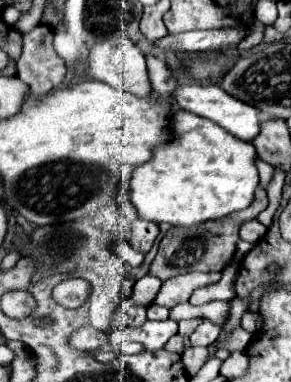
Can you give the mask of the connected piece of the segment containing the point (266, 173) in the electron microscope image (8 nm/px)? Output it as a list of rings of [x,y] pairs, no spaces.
[[[256,158],[256,166],[258,166],[258,172],[260,172],[260,182],[262,182],[262,188],[266,188],[268,186],[268,182],[270,182],[270,178],[272,178],[272,166],[268,164],[268,162],[264,162],[264,160],[260,160],[260,158]]]

